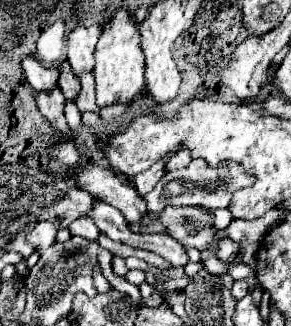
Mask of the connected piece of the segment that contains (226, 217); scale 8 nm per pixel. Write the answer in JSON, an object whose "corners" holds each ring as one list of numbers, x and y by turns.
{"corners":[[215,209,210,210,213,214,214,219,211,225,213,230,223,230,229,226,232,220,232,215,227,209]]}

